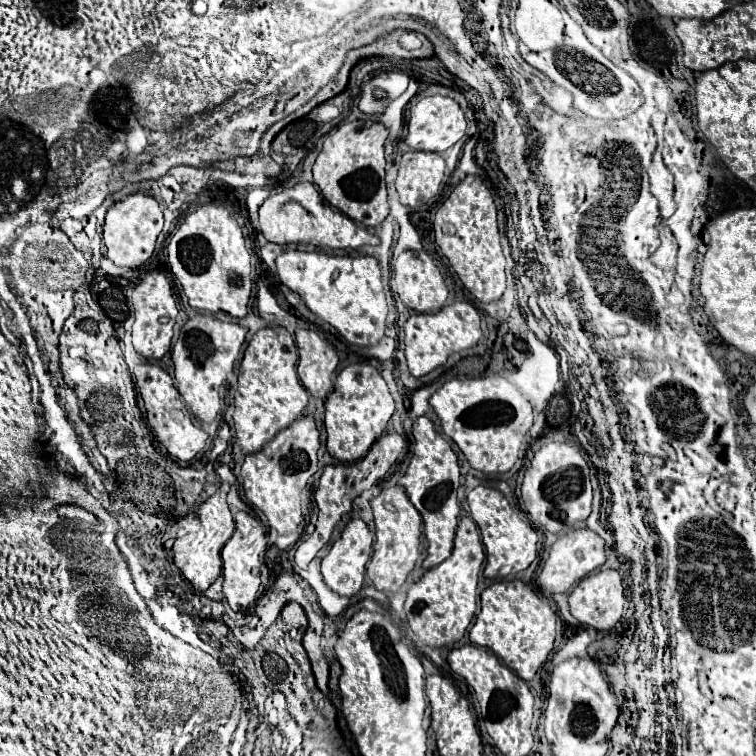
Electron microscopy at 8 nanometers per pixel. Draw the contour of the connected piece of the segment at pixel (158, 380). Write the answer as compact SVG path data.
M145 363L145 365L135 367L133 381L135 381L135 385L137 385L137 389L143 397L143 403L145 403L147 425L157 433L157 439L167 449L169 457L173 461L179 461L179 463L191 461L203 449L203 445L207 441L207 433L193 423L191 413L185 407L179 391L175 389L175 383L173 383L171 375L157 365Z

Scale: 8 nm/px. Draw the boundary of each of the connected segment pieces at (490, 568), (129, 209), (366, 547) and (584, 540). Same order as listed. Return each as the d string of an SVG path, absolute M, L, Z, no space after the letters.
M475 487L469 495L469 511L477 527L481 529L483 545L485 545L485 569L483 575L489 579L506 578L519 571L525 571L537 557L537 531L529 525L526 516L510 505L509 501L501 495L501 491L491 487Z
M135 193L129 195L123 201L117 201L105 217L105 225L103 225L103 241L107 247L107 257L117 265L117 267L141 267L155 249L155 241L157 235L163 229L163 211L159 209L159 203L145 195L145 193Z
M353 519L347 523L343 535L339 541L333 543L331 551L327 557L323 557L321 561L321 575L325 579L325 583L339 595L343 597L353 597L359 593L359 589L363 587L363 579L365 579L365 565L371 559L373 553L373 535L369 531L369 527L361 521L361 519Z
M575 529L565 535L561 535L549 551L549 557L545 559L541 571L539 571L539 587L545 597L567 593L571 591L583 577L587 577L591 571L599 569L605 563L605 543L603 539L593 533L591 529Z

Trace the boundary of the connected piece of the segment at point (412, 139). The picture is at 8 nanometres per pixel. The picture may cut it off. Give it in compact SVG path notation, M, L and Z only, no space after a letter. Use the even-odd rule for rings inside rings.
M443 95L423 97L415 105L411 105L409 113L411 115L407 121L405 143L411 149L441 153L441 151L449 149L451 145L455 145L465 135L465 115L463 115L461 107L451 97L443 97Z

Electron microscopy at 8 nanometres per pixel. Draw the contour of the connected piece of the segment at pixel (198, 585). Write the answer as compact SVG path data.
M221 485L215 495L211 495L207 501L199 505L195 513L185 515L163 533L163 541L169 545L169 555L197 591L205 591L221 575L221 549L235 529L233 515L229 513L225 501L227 493L229 485Z

